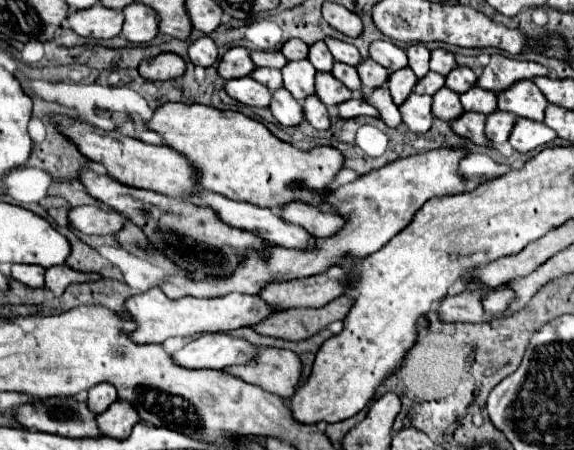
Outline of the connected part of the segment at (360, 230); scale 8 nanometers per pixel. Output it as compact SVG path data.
M441 147L429 153L419 153L405 159L397 159L381 169L361 175L357 181L347 183L333 193L327 193L323 201L329 207L333 207L339 217L345 219L345 225L339 229L339 233L331 237L315 239L313 249L297 251L297 249L285 249L285 247L271 247L271 249L263 249L263 253L247 253L247 257L243 257L243 265L239 265L239 269L235 269L231 277L201 277L199 281L189 279L185 287L179 287L171 281L163 281L159 283L159 287L171 299L187 297L187 295L193 295L193 297L217 295L219 297L231 291L257 295L261 293L261 289L265 289L271 283L303 279L317 273L325 273L331 267L341 267L349 257L363 261L371 253L379 251L391 237L403 231L413 219L413 215L423 207L425 201L433 197L463 193L465 181L463 177L455 173L463 157L465 157L463 149Z

